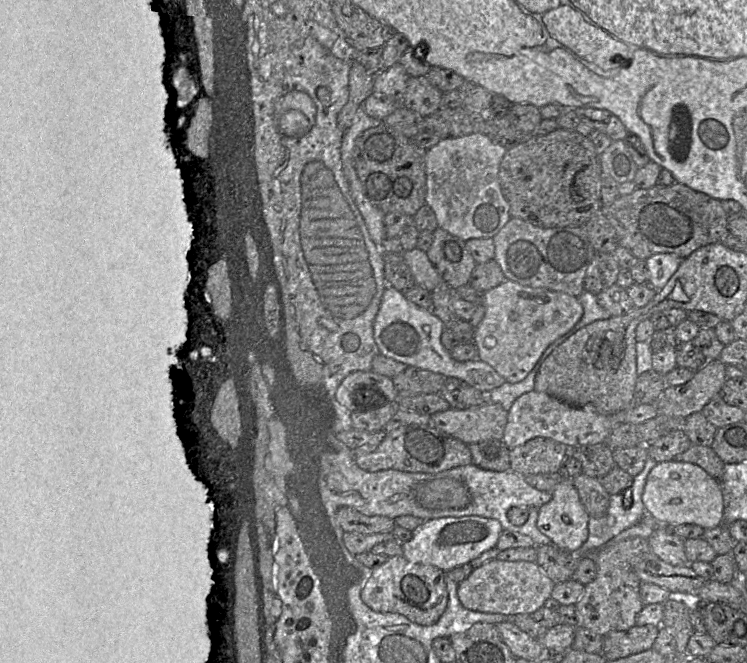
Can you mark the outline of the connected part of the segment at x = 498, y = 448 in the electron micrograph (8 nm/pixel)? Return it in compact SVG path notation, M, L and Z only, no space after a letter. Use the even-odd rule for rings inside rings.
M487 440L469 446L471 464L488 471L510 469L510 449L502 440Z

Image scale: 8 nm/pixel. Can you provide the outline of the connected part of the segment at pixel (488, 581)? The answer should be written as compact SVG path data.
M493 559L473 569L467 579L458 584L457 595L462 606L481 613L517 615L532 614L551 597L554 582L535 562Z

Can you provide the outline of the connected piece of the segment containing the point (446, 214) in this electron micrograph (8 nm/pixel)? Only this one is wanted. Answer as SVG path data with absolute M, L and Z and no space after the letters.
M482 133L442 138L426 150L426 204L434 211L439 228L467 241L472 238L493 238L505 226L511 216L509 204L500 187L499 168L506 150Z

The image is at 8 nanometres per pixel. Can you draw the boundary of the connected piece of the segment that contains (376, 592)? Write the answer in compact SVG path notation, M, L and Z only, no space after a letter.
M402 555L392 556L372 570L361 599L375 612L397 613L416 624L431 625L442 616L448 604L446 573L433 565L412 563Z

